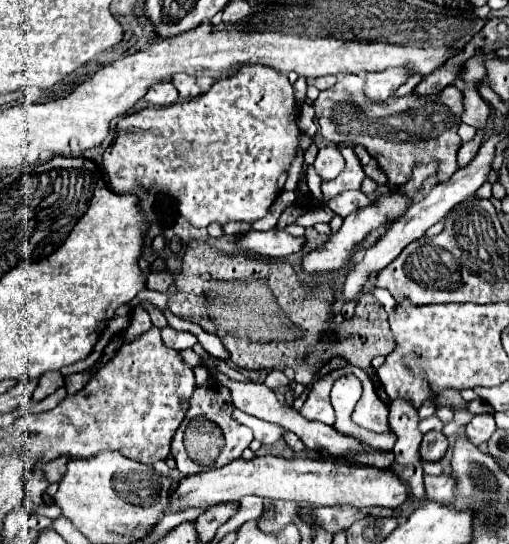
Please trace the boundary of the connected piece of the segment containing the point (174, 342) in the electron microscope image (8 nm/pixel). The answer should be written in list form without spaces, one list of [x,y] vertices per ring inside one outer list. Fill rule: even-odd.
[[[171,327],[161,329],[161,339],[171,349],[185,349],[185,347],[193,347],[197,343],[197,337],[195,335],[181,333],[181,331],[175,331]]]

